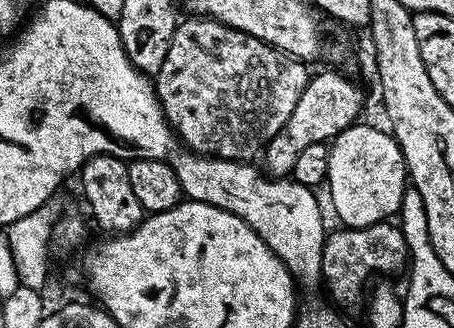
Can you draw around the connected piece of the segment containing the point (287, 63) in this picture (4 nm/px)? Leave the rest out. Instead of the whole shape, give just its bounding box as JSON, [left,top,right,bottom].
[154,17,310,161]

